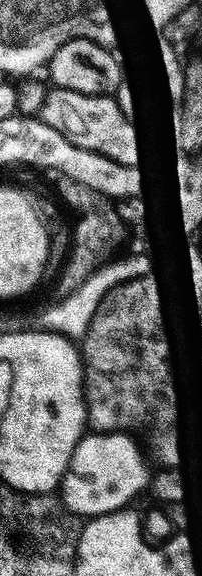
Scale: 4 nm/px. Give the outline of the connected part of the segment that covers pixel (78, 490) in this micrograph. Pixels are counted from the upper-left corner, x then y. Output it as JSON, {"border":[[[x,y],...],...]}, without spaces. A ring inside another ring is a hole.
{"border":[[[120,430],[89,433],[73,450],[69,468],[59,484],[59,498],[74,515],[96,517],[120,511],[141,491],[141,451],[129,435]]]}

